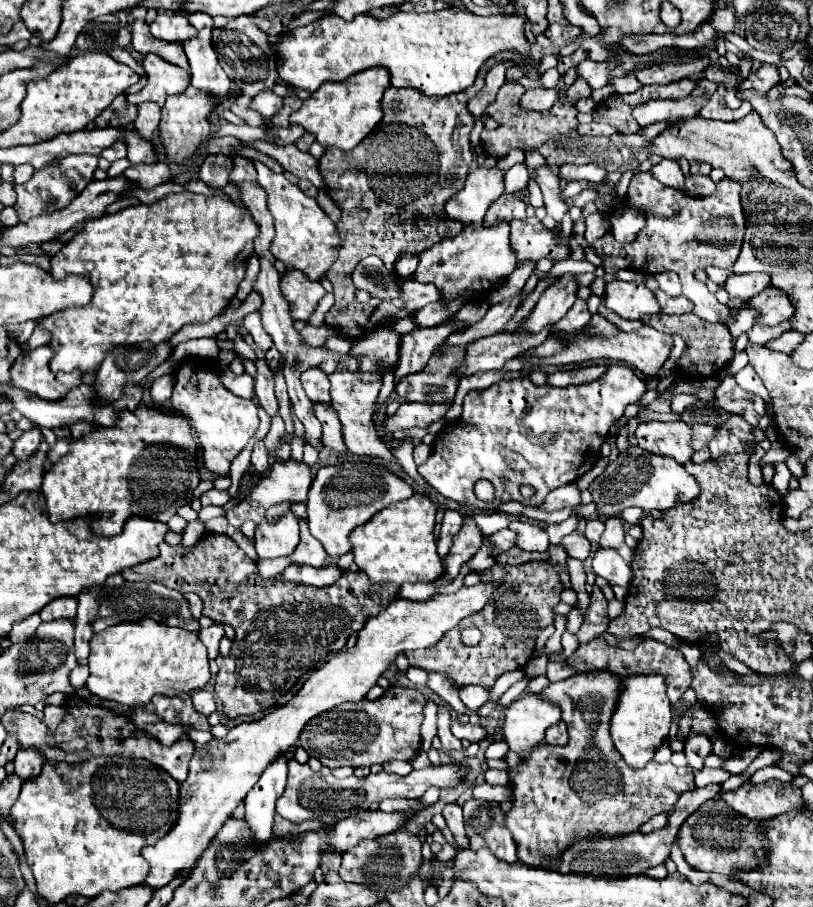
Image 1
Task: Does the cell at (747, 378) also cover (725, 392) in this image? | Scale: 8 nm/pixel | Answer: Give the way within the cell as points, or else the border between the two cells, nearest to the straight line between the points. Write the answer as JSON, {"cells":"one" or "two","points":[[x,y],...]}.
{"cells":"two","points":[[734,376],[740,388],[757,394],[760,398],[764,399],[767,405]]}

